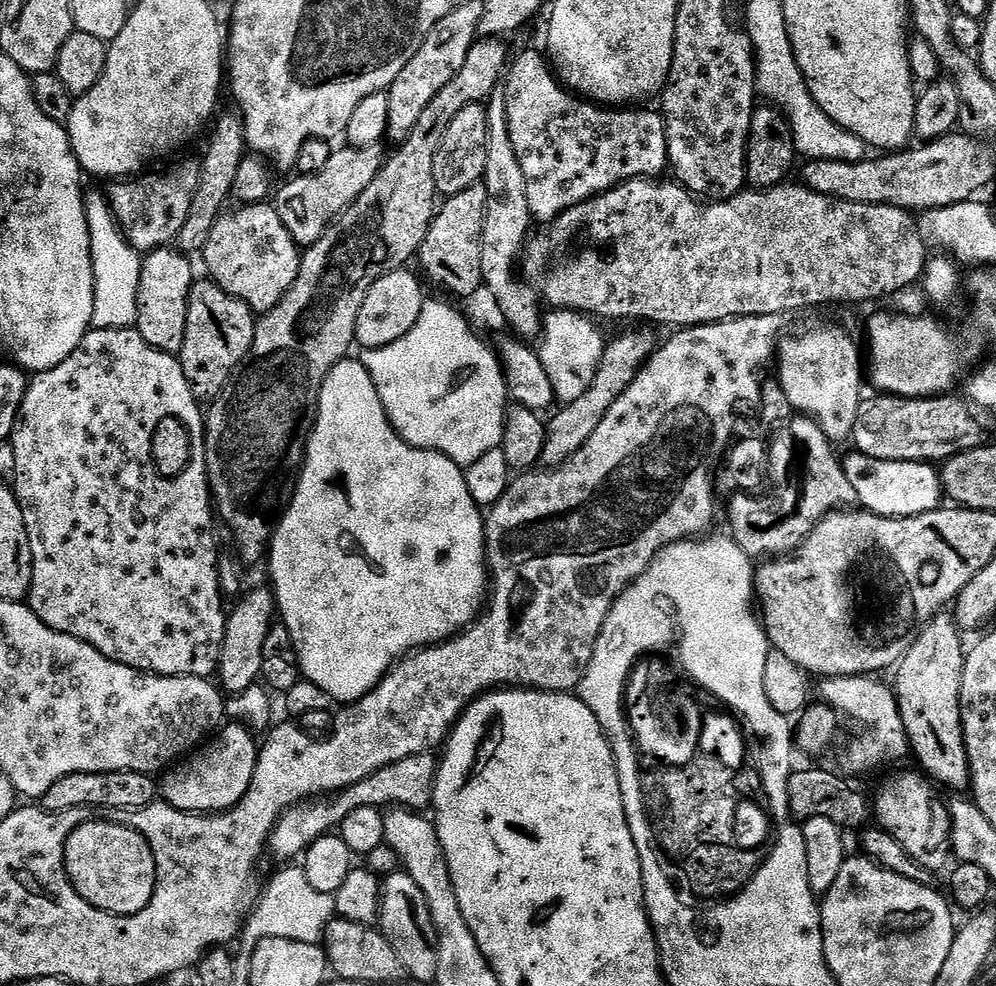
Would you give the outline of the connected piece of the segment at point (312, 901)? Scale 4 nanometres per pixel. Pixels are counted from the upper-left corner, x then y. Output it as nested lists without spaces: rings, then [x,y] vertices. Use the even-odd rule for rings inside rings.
[[[286,866],[265,885],[257,906],[254,907],[243,929],[243,939],[249,942],[266,938],[290,938],[298,942],[317,943],[325,922],[335,917],[335,897],[314,890],[303,867]],[[296,867],[296,868],[292,868]],[[321,923],[321,924],[320,924]],[[320,924],[320,925],[319,925]]]

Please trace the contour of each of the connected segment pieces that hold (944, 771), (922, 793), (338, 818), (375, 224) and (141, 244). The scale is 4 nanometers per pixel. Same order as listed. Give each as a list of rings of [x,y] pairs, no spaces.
[[[951,615],[933,616],[915,633],[914,639],[905,647],[904,657],[894,669],[894,691],[900,717],[906,726],[911,755],[916,755],[917,762],[925,769],[920,768],[937,785],[953,788],[956,794],[967,793],[964,791],[972,784],[973,770],[968,761],[968,741],[964,732],[962,674],[966,644],[960,641],[960,635],[961,629]]]
[[[896,772],[880,786],[872,800],[872,812],[877,827],[901,842],[915,861],[933,872],[939,872],[951,859],[951,811],[932,791],[933,785],[921,774]]]
[[[431,751],[419,752],[413,756],[402,758],[398,762],[390,762],[390,766],[382,766],[382,770],[374,770],[370,778],[362,778],[362,782],[354,782],[354,786],[346,786],[341,792],[325,794],[313,798],[303,804],[287,808],[276,819],[272,833],[268,835],[267,855],[282,862],[292,862],[303,857],[308,847],[320,836],[329,835],[339,829],[340,823],[354,810],[363,808],[383,809],[387,806],[399,806],[409,810],[427,809],[432,802],[432,786],[436,781],[437,757]]]
[[[500,38],[477,39],[475,46],[470,50],[470,54],[466,54],[466,63],[462,65],[462,70],[458,70],[454,74],[454,78],[450,78],[450,82],[446,82],[446,86],[443,87],[443,89],[439,91],[437,95],[435,95],[434,100],[426,106],[426,110],[422,110],[422,116],[418,118],[418,124],[410,130],[410,134],[408,135],[408,137],[406,137],[406,139],[404,140],[404,143],[399,145],[399,147],[395,149],[396,153],[394,153],[393,156],[391,153],[391,155],[389,155],[387,159],[385,159],[384,165],[382,165],[382,167],[380,168],[379,174],[377,174],[376,177],[374,178],[374,182],[370,182],[370,186],[366,186],[366,190],[362,190],[362,194],[358,194],[358,198],[356,199],[356,201],[354,201],[353,204],[351,204],[350,207],[347,208],[343,214],[336,217],[334,223],[332,223],[332,225],[330,225],[328,229],[325,230],[322,236],[318,238],[318,242],[309,244],[307,245],[307,247],[303,249],[303,252],[300,258],[300,269],[298,270],[298,276],[294,278],[294,284],[291,290],[285,294],[285,296],[282,298],[280,302],[278,302],[278,306],[274,306],[272,310],[270,310],[269,312],[263,313],[263,315],[261,315],[259,319],[257,319],[256,333],[254,334],[254,342],[252,343],[252,351],[250,353],[250,358],[245,360],[244,363],[241,364],[240,367],[237,368],[236,371],[232,373],[232,376],[228,379],[227,386],[225,386],[224,391],[221,392],[218,397],[218,403],[215,406],[212,406],[212,407],[217,406],[217,408],[212,408],[210,410],[207,409],[206,419],[204,422],[204,434],[202,437],[202,451],[204,453],[204,457],[206,458],[206,470],[208,471],[208,490],[209,492],[212,493],[212,502],[214,505],[214,512],[215,512],[215,515],[218,517],[219,523],[221,520],[221,522],[224,523],[225,526],[228,527],[230,531],[232,531],[232,544],[234,547],[236,547],[237,554],[240,555],[241,561],[239,560],[239,563],[241,565],[243,565],[242,563],[256,564],[259,562],[259,560],[261,563],[261,561],[265,559],[266,549],[268,547],[268,541],[272,539],[272,533],[274,531],[274,521],[277,519],[277,517],[281,515],[282,509],[285,507],[286,493],[289,491],[290,481],[293,479],[293,477],[297,475],[298,469],[301,467],[304,450],[305,448],[308,447],[308,437],[311,436],[312,426],[316,422],[316,410],[317,408],[320,407],[320,387],[322,387],[322,385],[324,385],[324,383],[326,382],[326,378],[330,374],[330,370],[332,369],[332,367],[336,363],[338,363],[339,360],[345,359],[345,357],[347,357],[349,353],[351,353],[348,351],[350,351],[351,348],[354,348],[354,345],[356,344],[356,323],[358,322],[358,310],[362,310],[362,302],[366,298],[366,294],[368,293],[368,287],[371,286],[372,283],[376,281],[378,278],[382,278],[383,276],[385,276],[387,272],[401,271],[401,269],[403,269],[405,265],[407,265],[404,263],[406,263],[407,260],[411,258],[411,256],[413,259],[413,257],[415,257],[417,253],[419,253],[420,247],[422,246],[422,242],[426,238],[426,230],[430,226],[432,217],[435,216],[438,211],[438,204],[437,204],[438,193],[435,188],[435,182],[434,182],[435,155],[438,154],[439,146],[442,144],[443,136],[446,134],[447,127],[450,126],[451,119],[454,118],[454,116],[458,114],[458,112],[462,110],[463,107],[470,106],[471,104],[479,104],[481,102],[487,101],[489,97],[493,95],[492,90],[495,88],[496,82],[499,80],[499,78],[501,81],[502,73],[505,71],[506,65],[509,63],[509,60],[510,60],[510,55],[508,56],[507,50],[504,49],[504,44],[505,44],[505,41]]]
[[[199,163],[180,164],[161,176],[140,174],[123,182],[112,182],[106,188],[108,204],[116,218],[120,231],[123,232],[128,245],[141,254],[153,252],[175,241],[176,235],[186,222],[186,214],[190,214],[190,206],[194,202],[194,190],[200,177]]]

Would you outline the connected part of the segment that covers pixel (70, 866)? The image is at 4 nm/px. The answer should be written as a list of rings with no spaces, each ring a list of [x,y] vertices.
[[[108,818],[85,820],[70,834],[63,850],[64,869],[68,880],[78,895],[90,906],[108,912],[112,916],[133,916],[150,902],[156,885],[156,863],[146,838],[138,834],[138,830],[127,828],[124,824],[113,824]]]

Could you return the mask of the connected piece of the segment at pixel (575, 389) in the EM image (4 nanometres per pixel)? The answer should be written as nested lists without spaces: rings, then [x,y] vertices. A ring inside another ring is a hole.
[[[552,310],[543,317],[542,331],[538,336],[538,351],[542,366],[546,366],[546,374],[550,374],[554,394],[561,405],[580,398],[590,386],[590,382],[594,382],[594,374],[604,353],[606,336],[591,322],[593,323],[587,315],[571,310]]]

